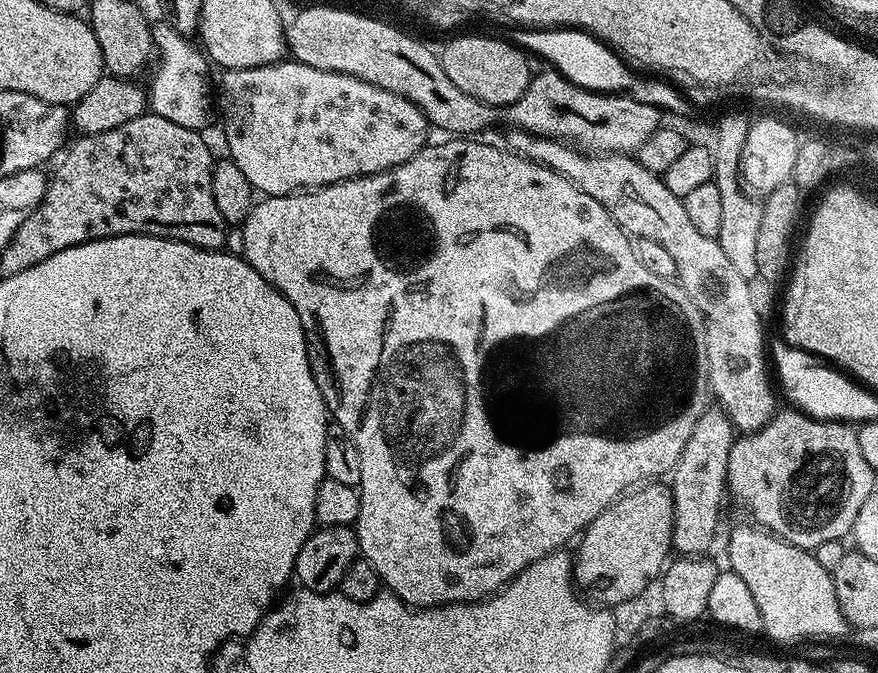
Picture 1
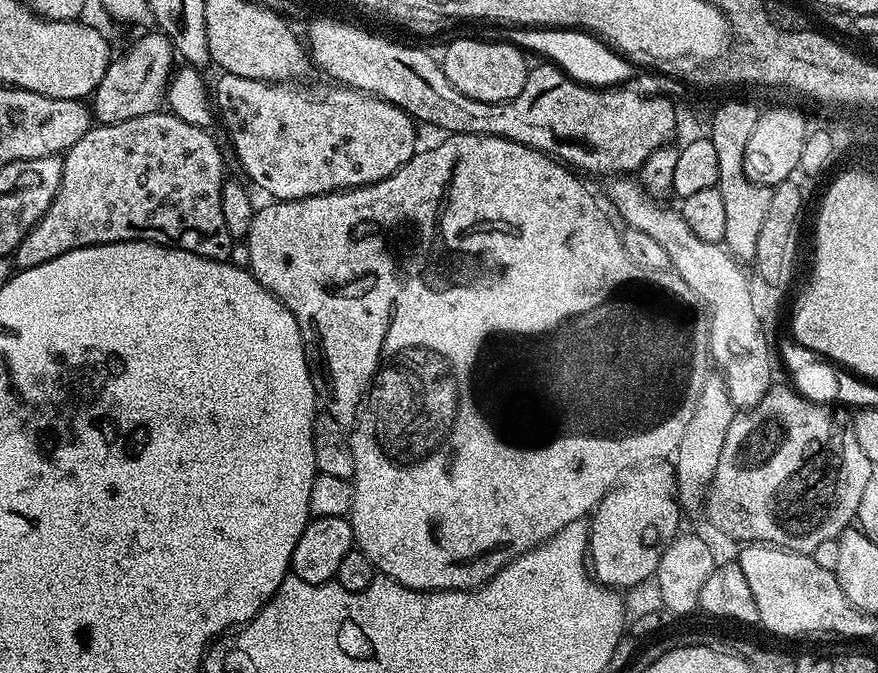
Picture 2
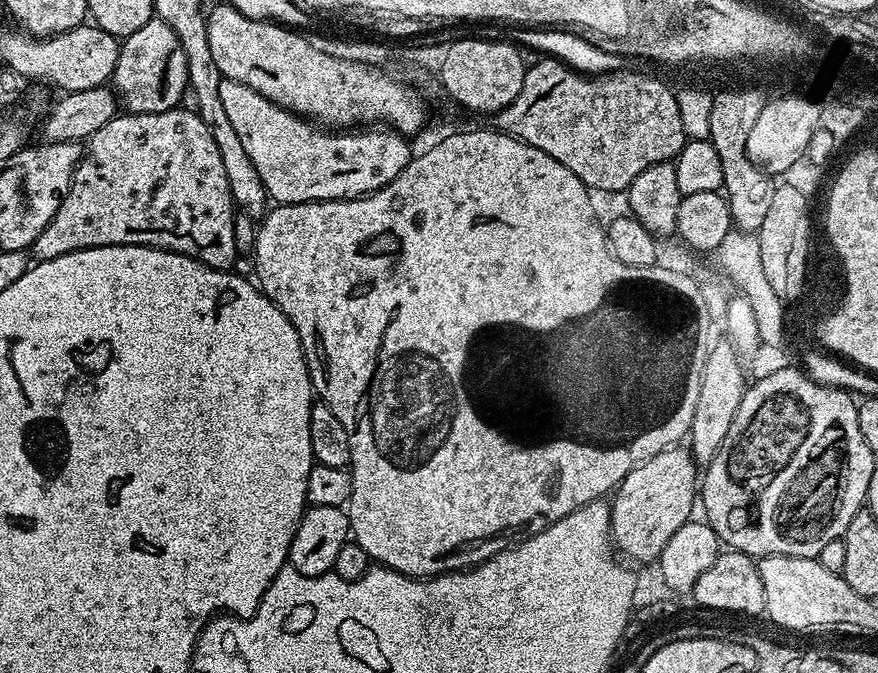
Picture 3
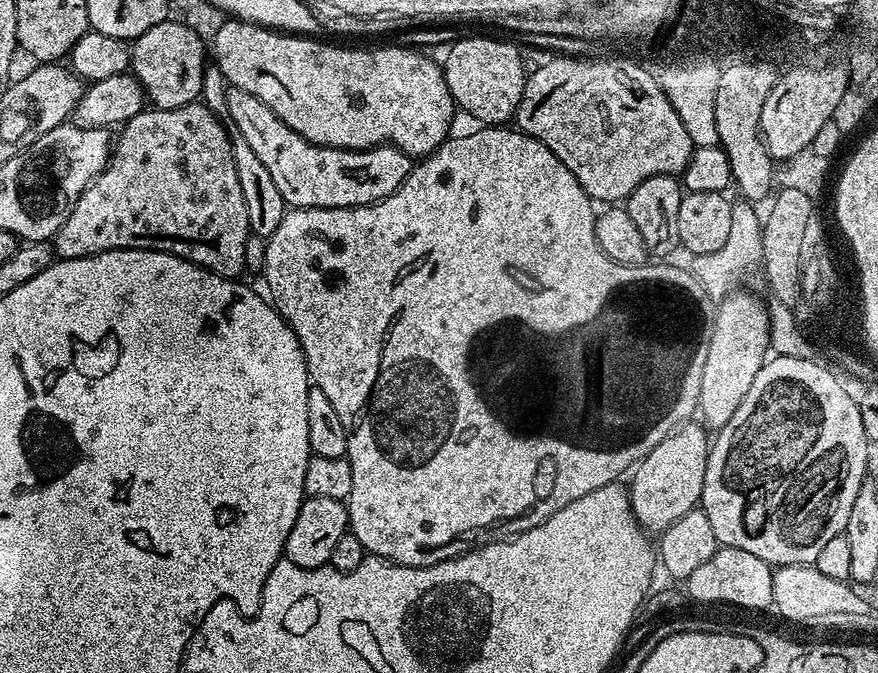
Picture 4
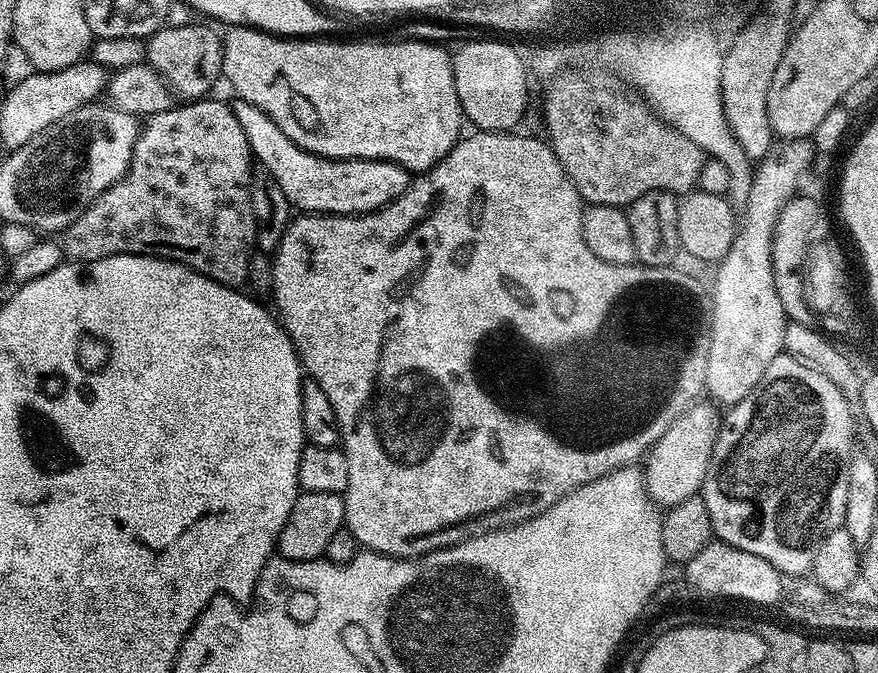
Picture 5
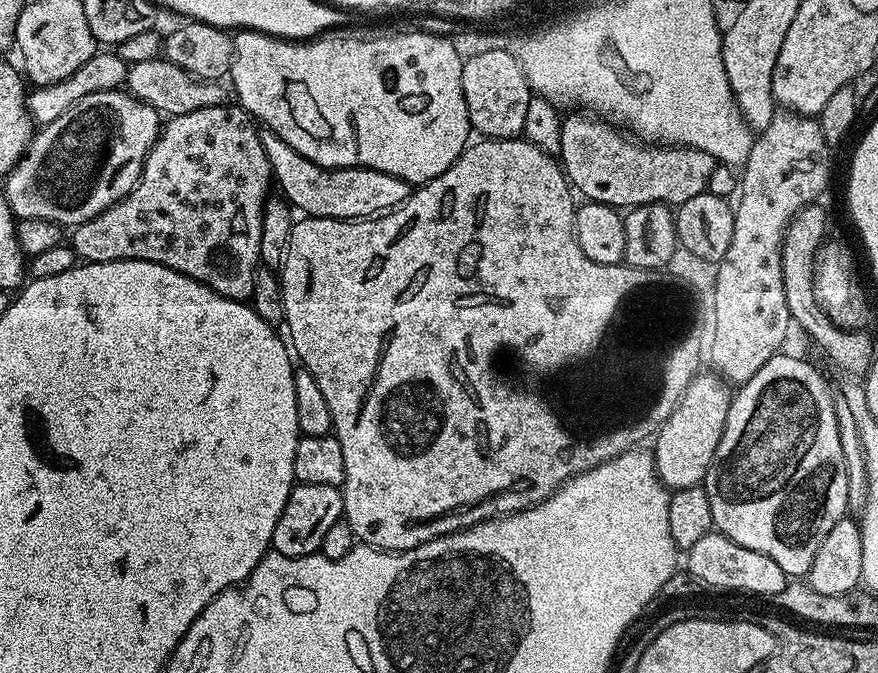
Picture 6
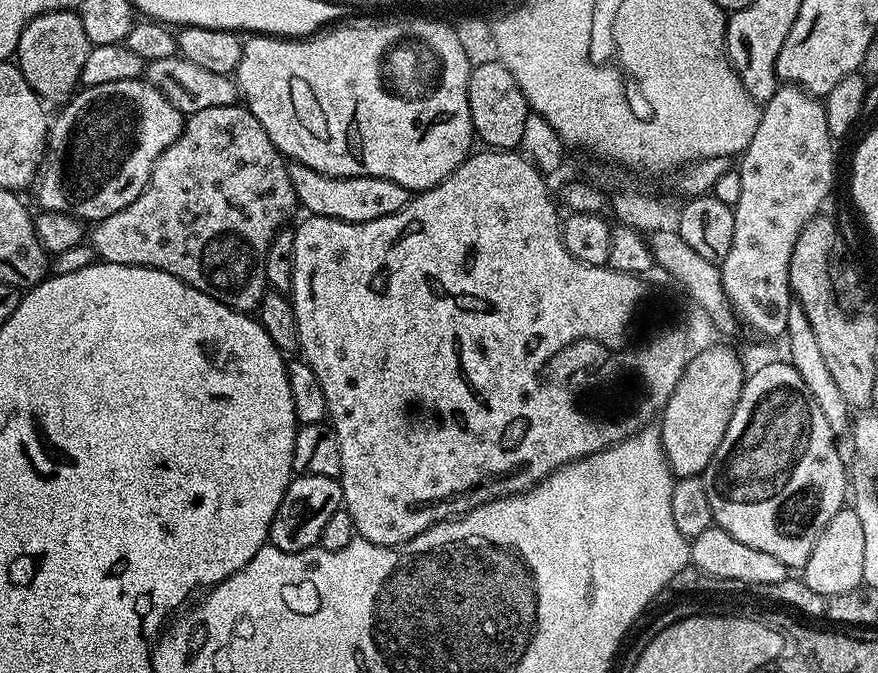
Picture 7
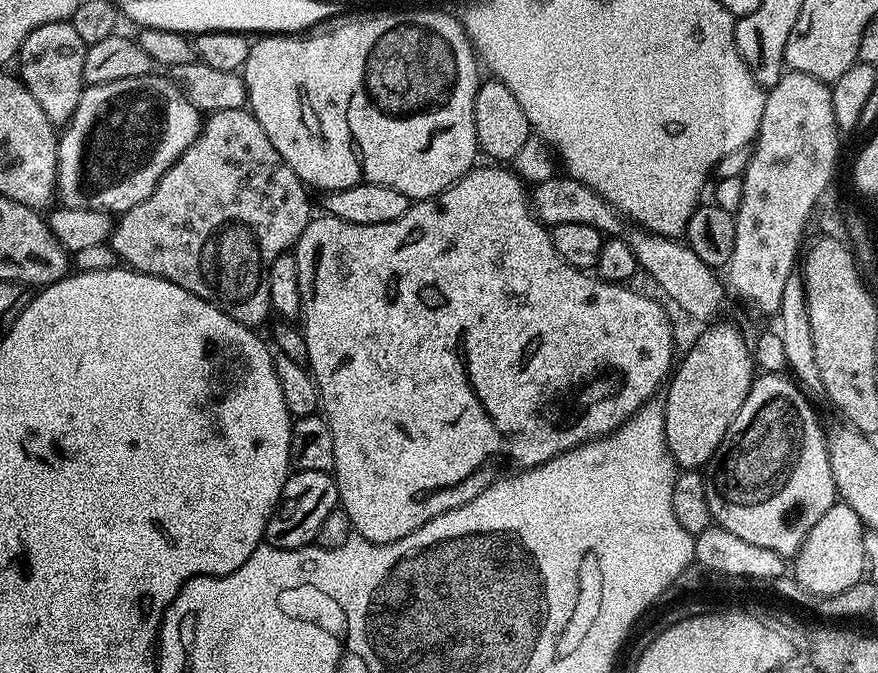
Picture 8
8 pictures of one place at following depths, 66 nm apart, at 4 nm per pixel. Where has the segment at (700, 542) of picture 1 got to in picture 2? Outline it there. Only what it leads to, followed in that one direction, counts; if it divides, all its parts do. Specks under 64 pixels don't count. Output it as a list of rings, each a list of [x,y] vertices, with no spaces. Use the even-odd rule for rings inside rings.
[[[709,374],[706,382],[702,382],[702,394],[698,394],[698,406],[694,414],[690,414],[690,422],[686,426],[686,434],[682,434],[682,442],[678,442],[674,453],[676,469],[676,493],[680,497],[680,507],[685,513],[696,512],[705,507],[708,488],[714,482],[718,470],[718,458],[722,455],[722,446],[726,442],[726,430],[730,430],[730,422],[738,414],[732,403],[724,378],[719,374]]]

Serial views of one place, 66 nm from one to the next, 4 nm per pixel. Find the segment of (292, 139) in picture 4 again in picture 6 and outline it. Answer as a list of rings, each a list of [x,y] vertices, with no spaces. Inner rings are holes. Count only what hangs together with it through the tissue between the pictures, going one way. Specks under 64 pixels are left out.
[[[264,130],[260,141],[266,150],[266,158],[272,167],[279,191],[293,209],[301,208],[305,217],[321,216],[335,220],[366,220],[390,212],[408,201],[413,185],[407,184],[394,174],[369,168],[323,168],[310,158],[302,158],[294,146],[286,146],[278,134]]]

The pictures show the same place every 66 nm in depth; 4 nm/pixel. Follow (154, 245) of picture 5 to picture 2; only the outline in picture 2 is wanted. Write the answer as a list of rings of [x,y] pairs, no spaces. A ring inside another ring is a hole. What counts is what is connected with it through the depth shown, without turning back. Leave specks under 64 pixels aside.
[[[168,110],[151,112],[142,118],[130,118],[126,122],[117,124],[97,123],[89,128],[86,134],[82,134],[82,138],[78,138],[78,142],[74,142],[74,146],[70,146],[68,151],[63,153],[62,182],[58,186],[58,194],[54,194],[54,202],[50,202],[46,214],[42,214],[42,218],[25,234],[22,242],[18,242],[14,253],[15,267],[22,269],[42,266],[42,262],[50,262],[70,250],[89,248],[99,244],[113,244],[114,242],[134,242],[135,240],[145,240],[151,244],[167,244],[173,248],[190,250],[190,254],[198,254],[202,258],[211,260],[228,260],[228,252],[234,241],[224,228],[222,216],[222,188],[226,181],[224,156],[220,153],[220,148],[210,133],[212,132],[208,128],[199,128],[184,122],[182,118],[173,115]]]

